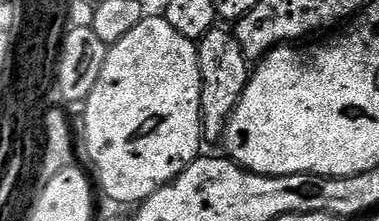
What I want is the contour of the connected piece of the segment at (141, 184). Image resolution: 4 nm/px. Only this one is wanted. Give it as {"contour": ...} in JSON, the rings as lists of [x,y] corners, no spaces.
{"contour":[[[145,16],[142,21],[138,24],[138,28],[132,29],[130,32],[126,32],[126,36],[122,36],[122,40],[118,40],[114,45],[107,47],[106,53],[104,55],[104,63],[102,64],[102,72],[98,72],[98,80],[94,84],[94,88],[90,93],[86,101],[83,103],[82,109],[84,109],[84,146],[88,149],[88,158],[92,161],[92,166],[96,169],[95,181],[98,183],[100,181],[100,186],[104,189],[104,194],[112,202],[132,202],[131,204],[139,204],[145,202],[154,192],[158,192],[158,188],[162,188],[166,183],[172,182],[177,176],[183,172],[185,168],[189,166],[192,162],[195,162],[197,158],[201,157],[202,150],[202,131],[200,128],[200,69],[198,68],[198,52],[196,51],[196,42],[193,39],[182,36],[182,32],[174,32],[174,28],[170,28],[170,24],[164,17],[156,16]]]}

